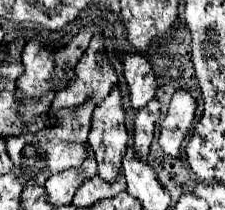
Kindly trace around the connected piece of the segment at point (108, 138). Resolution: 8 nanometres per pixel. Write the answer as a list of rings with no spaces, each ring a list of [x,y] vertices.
[[[114,87],[112,93],[100,105],[96,105],[88,145],[92,147],[98,163],[96,175],[108,183],[118,181],[122,157],[128,149],[128,133],[124,127],[124,109],[118,87]]]

